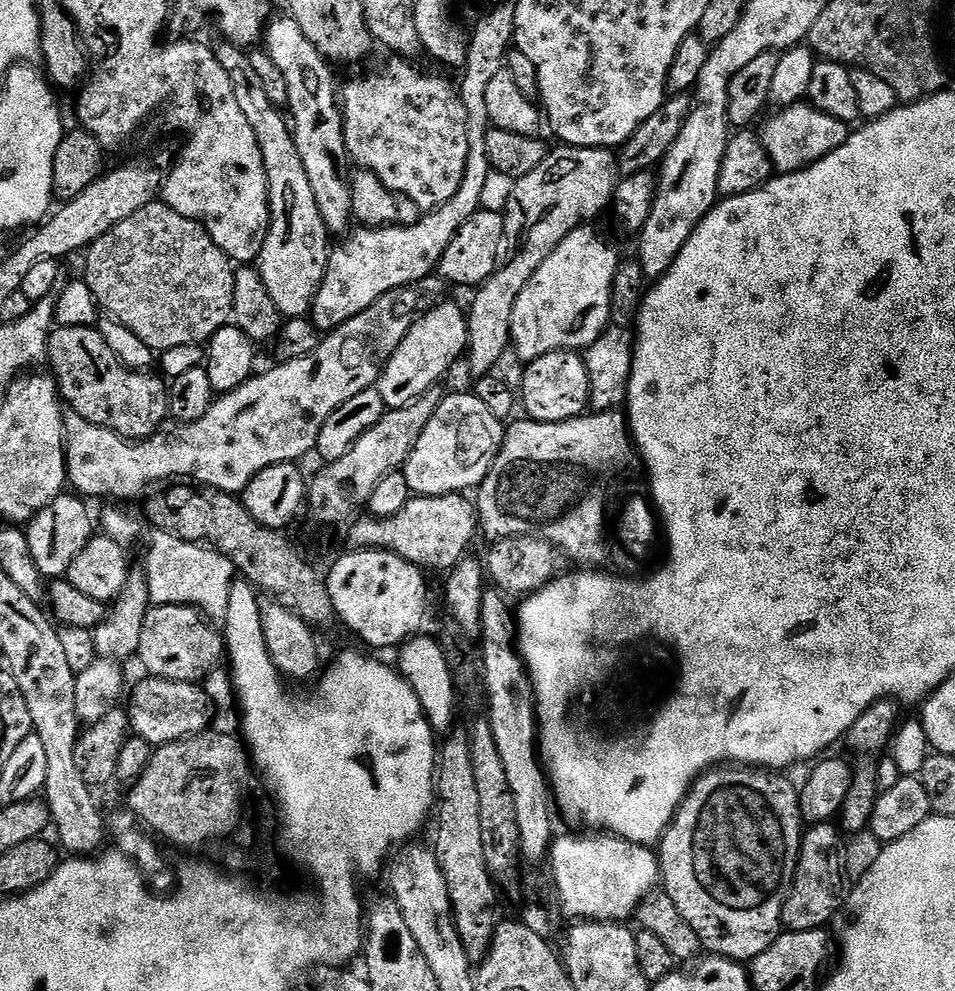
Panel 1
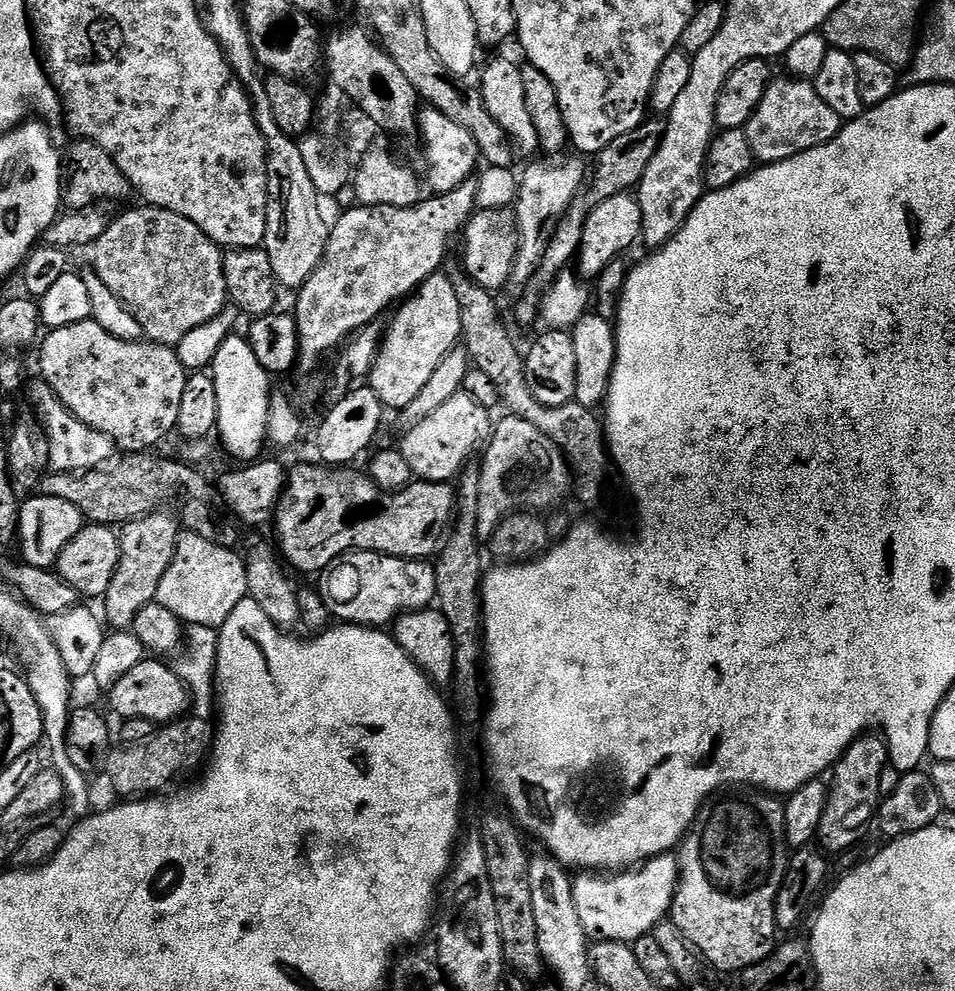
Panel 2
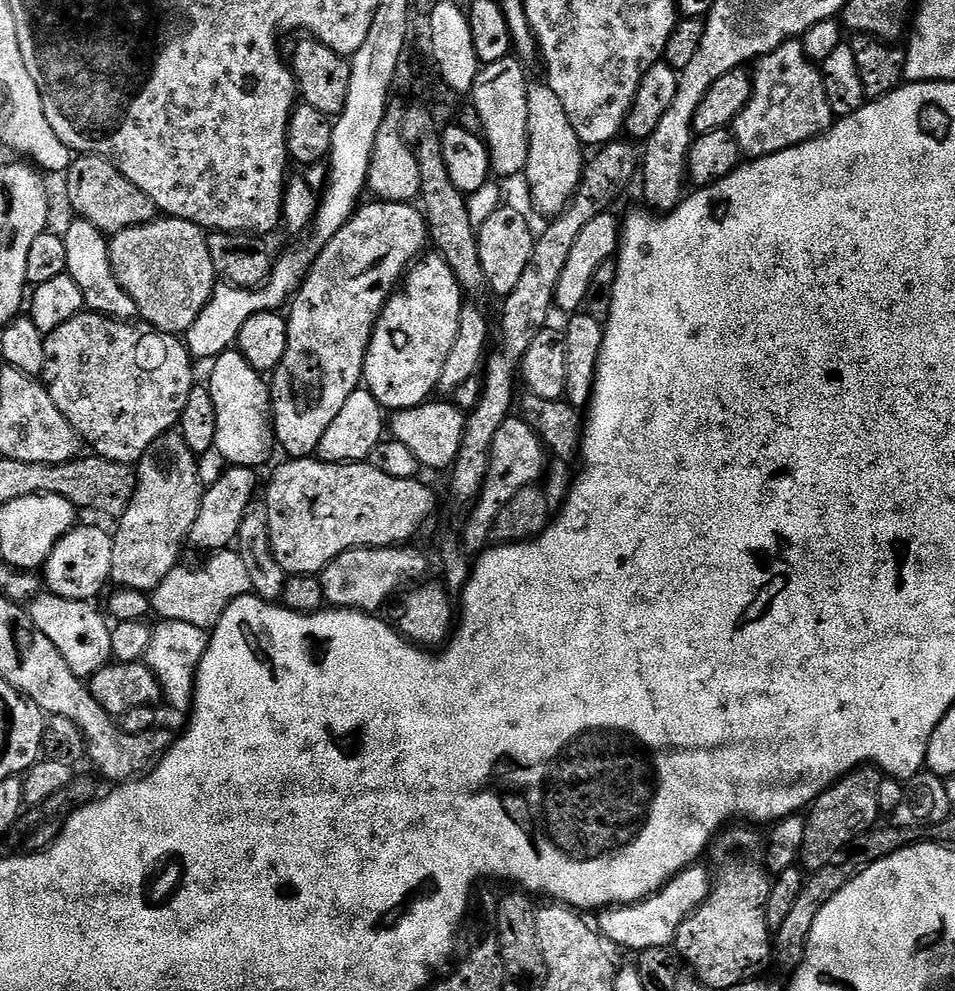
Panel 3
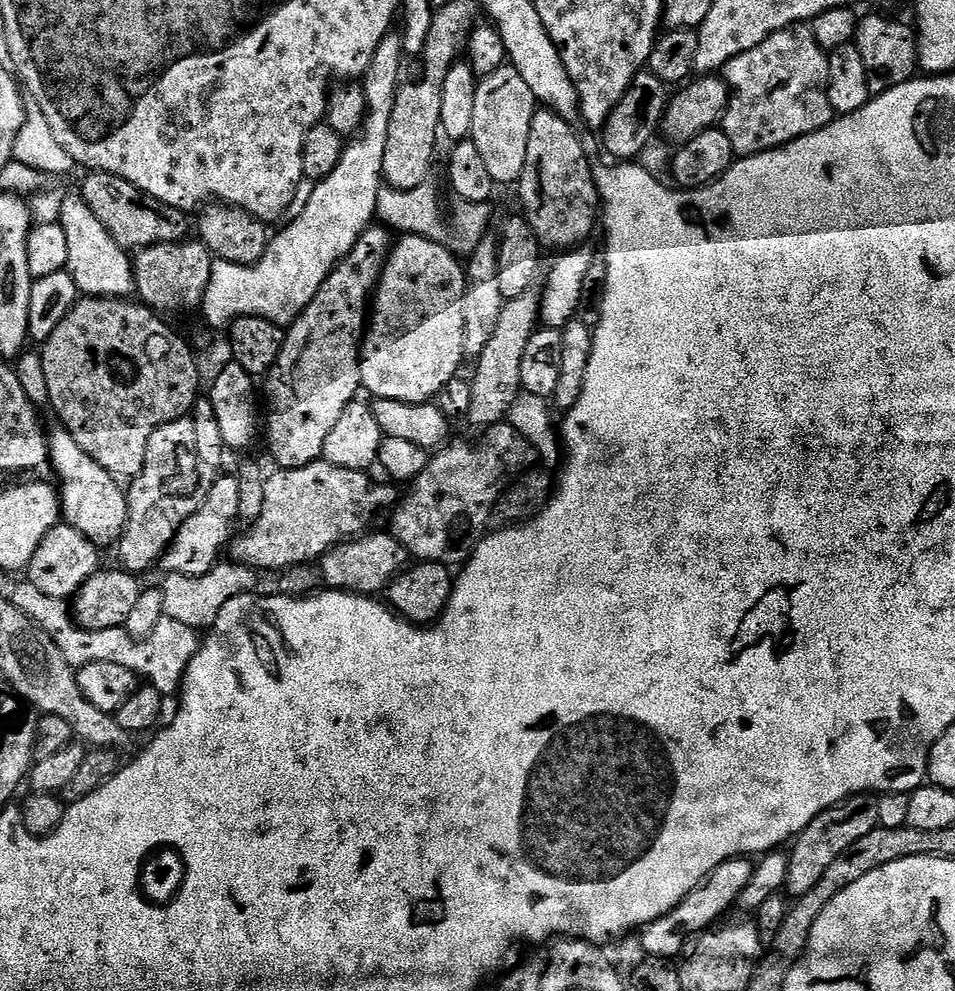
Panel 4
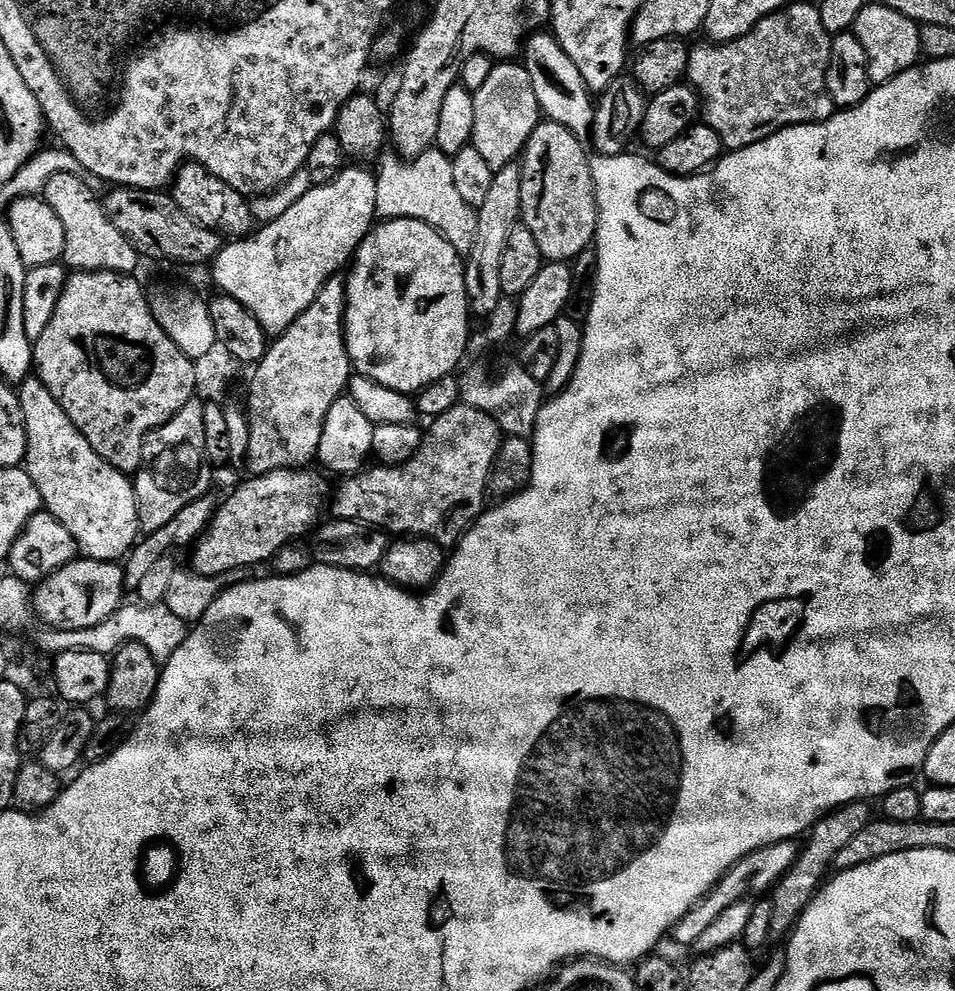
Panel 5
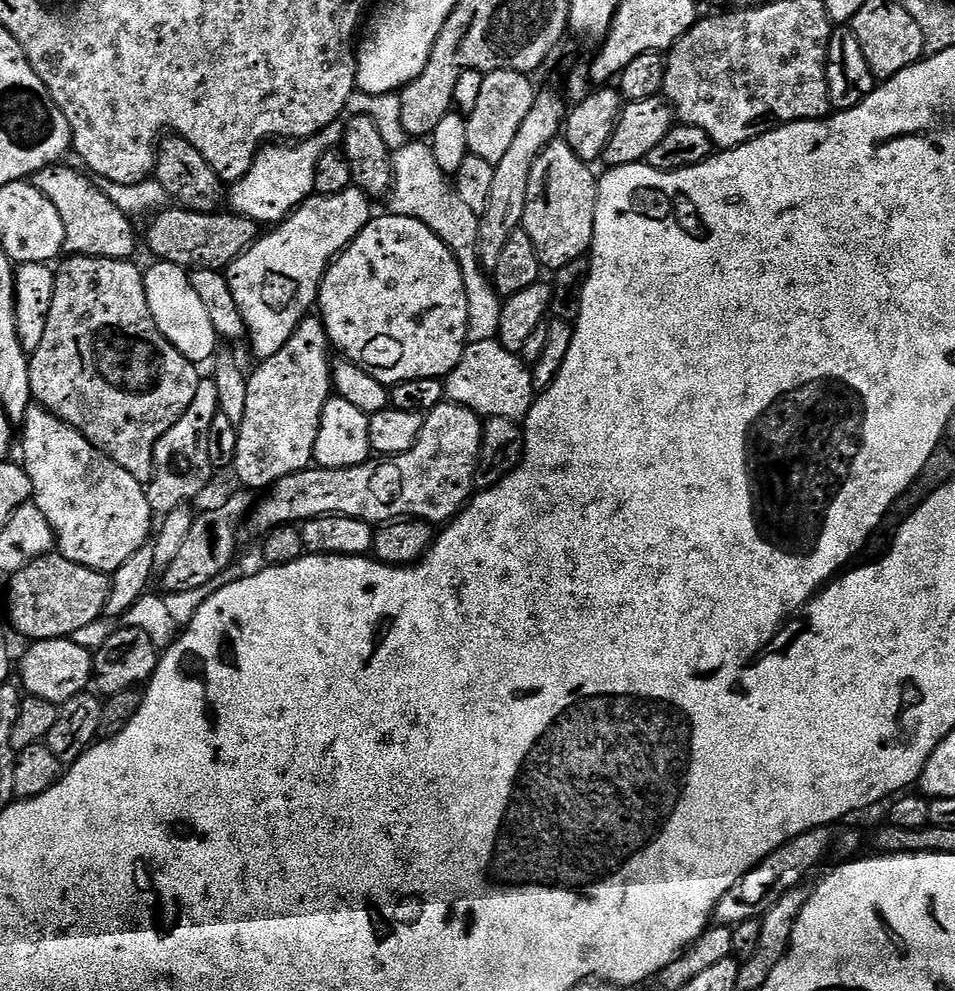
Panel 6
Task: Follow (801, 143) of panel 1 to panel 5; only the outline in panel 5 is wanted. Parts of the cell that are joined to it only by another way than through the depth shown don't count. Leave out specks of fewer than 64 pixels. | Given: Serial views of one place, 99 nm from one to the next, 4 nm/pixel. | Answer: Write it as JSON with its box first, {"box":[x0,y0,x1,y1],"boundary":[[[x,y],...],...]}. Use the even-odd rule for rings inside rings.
{"box":[686,2,834,149],"boundary":[[[794,2],[790,7],[762,18],[762,22],[758,22],[750,34],[729,44],[703,43],[689,51],[686,80],[700,96],[703,123],[716,131],[725,149],[754,146],[783,128],[820,124],[833,116],[834,105],[826,90],[832,37],[828,35],[826,26],[822,26],[822,14],[815,3]]]}

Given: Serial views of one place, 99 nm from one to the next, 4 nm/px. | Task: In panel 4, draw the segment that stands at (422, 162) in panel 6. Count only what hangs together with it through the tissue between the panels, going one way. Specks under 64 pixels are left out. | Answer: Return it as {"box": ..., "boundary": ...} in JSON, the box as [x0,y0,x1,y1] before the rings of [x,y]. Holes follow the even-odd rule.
{"box":[376,182,492,254],"boundary":[[[432,182],[419,184],[412,190],[398,190],[384,186],[376,196],[376,216],[381,225],[392,230],[397,228],[397,233],[400,234],[412,234],[417,231],[416,224],[424,224],[422,234],[426,238],[457,254],[463,252],[471,254],[484,240],[489,233],[488,222],[492,218],[492,207],[491,203],[456,202],[452,208],[452,216],[444,216],[444,204],[440,201],[440,192]]]}

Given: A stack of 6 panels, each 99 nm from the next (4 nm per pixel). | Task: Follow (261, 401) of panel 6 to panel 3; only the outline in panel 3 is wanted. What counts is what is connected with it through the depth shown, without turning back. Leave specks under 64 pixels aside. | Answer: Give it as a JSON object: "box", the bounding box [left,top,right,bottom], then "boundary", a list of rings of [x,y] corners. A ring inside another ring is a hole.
{"box":[270,200,429,458],"boundary":[[[389,200],[372,203],[376,204],[361,203],[342,230],[315,253],[312,267],[291,297],[292,313],[286,316],[286,354],[270,376],[271,425],[275,443],[284,447],[285,457],[312,458],[317,455],[322,434],[326,434],[330,422],[338,418],[338,410],[346,406],[346,398],[361,387],[368,343],[388,297],[397,291],[413,261],[429,247],[428,222],[415,203],[395,204]]]}

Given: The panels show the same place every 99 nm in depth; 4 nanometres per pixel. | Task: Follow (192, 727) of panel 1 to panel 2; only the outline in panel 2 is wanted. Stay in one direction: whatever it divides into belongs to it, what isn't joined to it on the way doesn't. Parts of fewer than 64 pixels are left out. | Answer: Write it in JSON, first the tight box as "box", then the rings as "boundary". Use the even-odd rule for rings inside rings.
{"box":[107,658,190,726],"boundary":[[[145,658],[129,670],[114,686],[107,689],[108,704],[120,715],[121,721],[134,718],[146,718],[146,722],[157,726],[167,726],[177,720],[187,717],[190,712],[190,697],[188,687],[178,678],[175,667],[164,665],[160,658]]]}

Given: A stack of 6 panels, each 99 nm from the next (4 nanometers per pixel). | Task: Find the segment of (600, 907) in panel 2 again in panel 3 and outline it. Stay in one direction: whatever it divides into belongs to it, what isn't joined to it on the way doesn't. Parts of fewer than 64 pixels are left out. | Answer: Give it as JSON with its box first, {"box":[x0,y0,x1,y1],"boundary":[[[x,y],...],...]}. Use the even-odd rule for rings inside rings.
{"box":[598,866,710,954],"boundary":[[[693,866],[684,868],[677,876],[673,876],[660,891],[647,896],[634,904],[622,904],[603,909],[599,913],[598,931],[605,941],[617,944],[620,948],[633,948],[636,954],[648,948],[671,949],[676,942],[676,935],[685,918],[695,908],[702,906],[708,896],[710,872],[707,867]]]}

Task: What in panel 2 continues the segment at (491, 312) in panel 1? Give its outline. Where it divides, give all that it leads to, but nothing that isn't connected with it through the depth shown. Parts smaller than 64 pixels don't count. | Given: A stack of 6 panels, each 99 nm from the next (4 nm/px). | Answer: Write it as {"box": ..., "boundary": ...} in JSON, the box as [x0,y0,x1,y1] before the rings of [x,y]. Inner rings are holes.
{"box":[511,154,586,286],"boundary":[[[556,154],[556,155],[553,155],[551,158],[544,158],[544,159],[548,159],[548,160],[540,160],[540,159],[537,159],[535,162],[532,162],[532,163],[536,163],[537,162],[537,164],[532,164],[532,165],[530,165],[529,166],[529,168],[528,169],[526,169],[525,170],[525,172],[524,172],[524,174],[523,174],[523,172],[521,173],[521,176],[520,176],[520,181],[519,181],[519,184],[518,184],[518,187],[517,187],[517,198],[516,198],[516,202],[515,202],[515,204],[513,205],[513,212],[514,212],[514,214],[515,214],[515,218],[516,218],[516,225],[518,226],[518,232],[519,232],[519,248],[518,248],[518,250],[516,251],[516,254],[515,254],[515,264],[514,264],[514,266],[513,266],[513,270],[512,270],[512,279],[511,279],[511,283],[515,286],[515,284],[516,285],[518,285],[518,286],[522,286],[522,285],[524,285],[528,280],[529,280],[529,282],[533,279],[533,277],[535,277],[535,275],[536,275],[536,271],[537,271],[537,269],[539,269],[540,268],[540,262],[541,262],[541,260],[542,260],[542,254],[544,253],[544,251],[546,250],[546,246],[548,245],[548,243],[550,242],[550,238],[552,237],[552,235],[554,234],[554,230],[556,229],[556,227],[558,226],[558,222],[562,222],[562,218],[564,217],[564,215],[566,214],[566,213],[568,213],[568,207],[570,207],[570,205],[572,205],[572,204],[574,204],[574,203],[577,203],[577,200],[578,200],[578,197],[579,196],[576,196],[576,195],[578,195],[579,194],[579,192],[580,192],[580,187],[582,187],[581,188],[581,192],[582,192],[582,189],[585,187],[585,184],[586,184],[586,168],[585,168],[585,172],[584,172],[584,164],[583,164],[583,162],[582,161],[580,161],[580,160],[575,160],[575,158],[576,159],[580,159],[580,158],[577,158],[575,155],[572,155],[572,156],[568,156],[569,154]]]}

